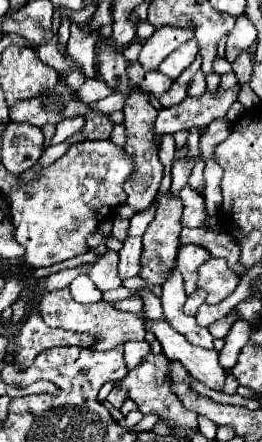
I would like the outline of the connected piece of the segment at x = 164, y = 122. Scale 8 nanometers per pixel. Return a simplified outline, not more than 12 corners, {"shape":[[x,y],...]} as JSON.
{"shape":[[240,85],[228,91],[206,91],[162,109],[156,135],[194,125],[206,127],[226,115]]}

